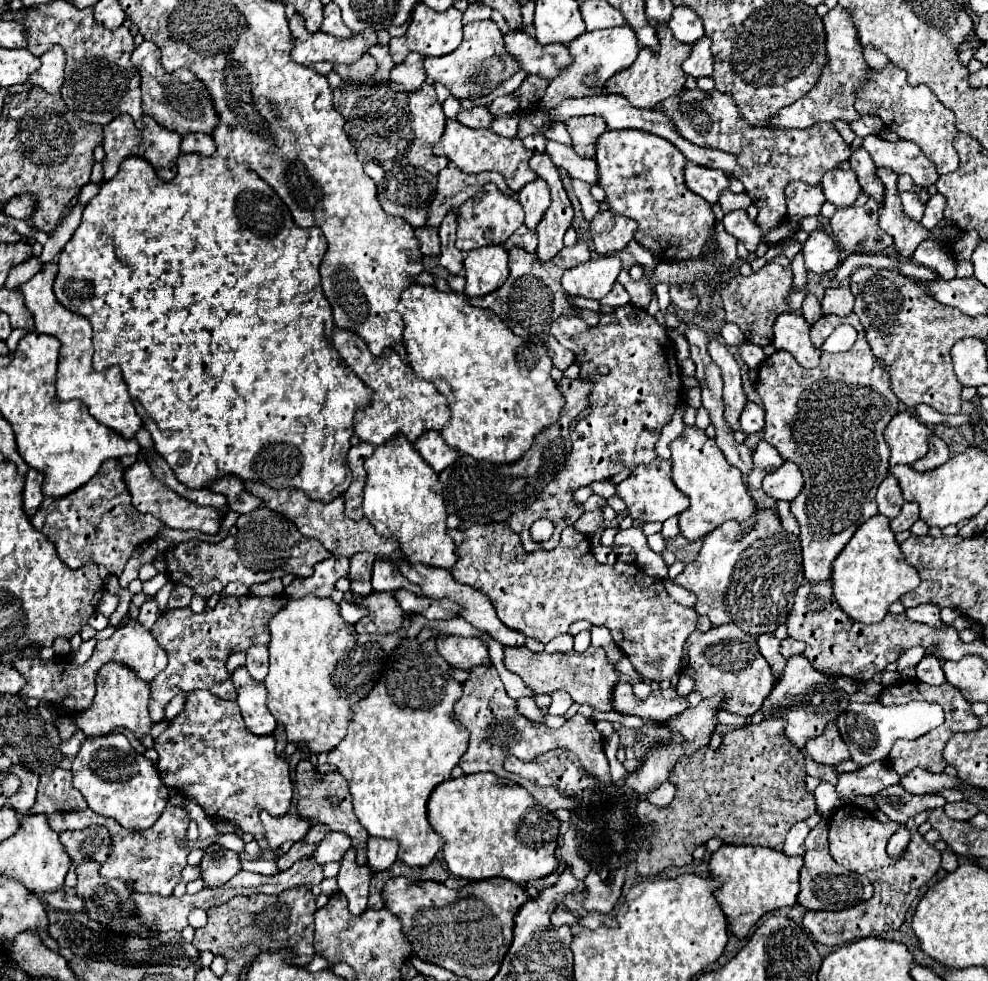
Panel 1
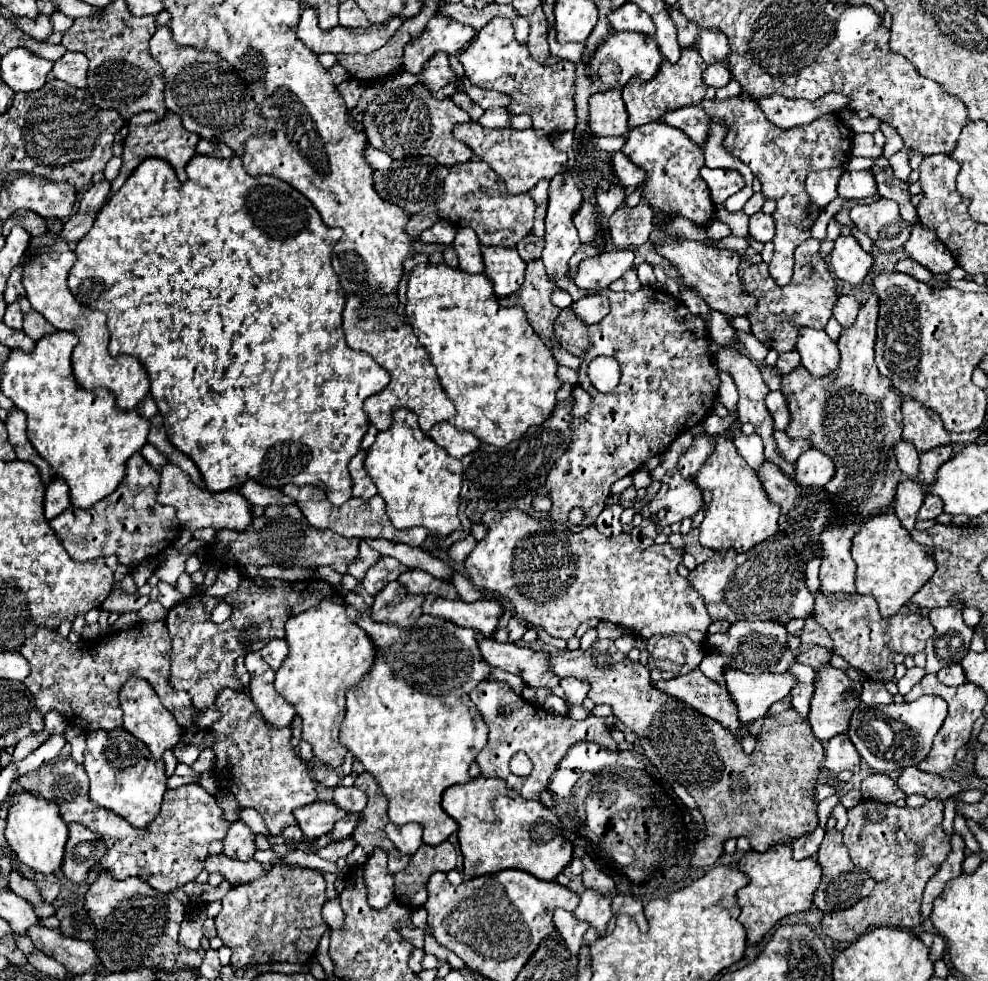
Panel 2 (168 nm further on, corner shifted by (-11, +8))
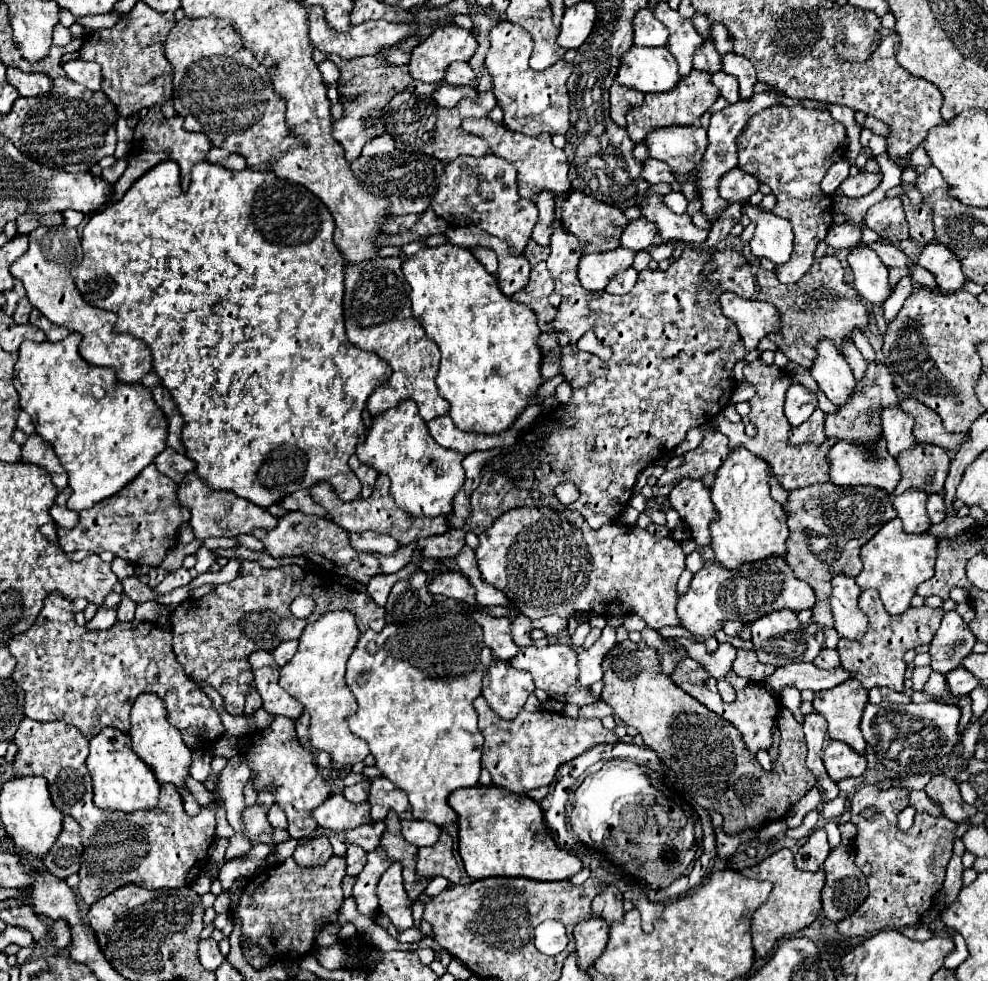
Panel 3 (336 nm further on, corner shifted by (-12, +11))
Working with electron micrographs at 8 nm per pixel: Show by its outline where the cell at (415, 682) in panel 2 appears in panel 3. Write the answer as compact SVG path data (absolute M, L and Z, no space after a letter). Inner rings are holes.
M456 599L434 603L428 615L414 625L384 625L378 633L366 631L360 635L346 671L346 685L358 701L358 711L348 717L348 727L368 743L382 775L408 795L414 819L430 821L440 829L454 823L458 815L448 805L448 795L454 789L478 783L484 737L476 725L473 701L480 695L486 667L494 661L482 641L480 625Z

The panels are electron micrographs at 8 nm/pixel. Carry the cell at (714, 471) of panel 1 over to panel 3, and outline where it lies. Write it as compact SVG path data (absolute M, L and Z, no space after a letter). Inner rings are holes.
M734 447L728 459L716 469L712 503L718 511L718 519L710 523L710 547L722 567L736 569L746 561L760 561L770 555L786 553L786 513L782 505L770 497L768 463L750 453L746 447Z

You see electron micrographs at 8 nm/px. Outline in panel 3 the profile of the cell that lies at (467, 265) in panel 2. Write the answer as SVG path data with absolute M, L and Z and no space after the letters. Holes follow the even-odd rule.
M480 245L470 247L470 251L472 251L472 255L474 255L474 257L476 257L484 267L486 267L488 273L496 273L498 263L496 263L496 255L494 255L494 251L484 249L484 247L480 247Z

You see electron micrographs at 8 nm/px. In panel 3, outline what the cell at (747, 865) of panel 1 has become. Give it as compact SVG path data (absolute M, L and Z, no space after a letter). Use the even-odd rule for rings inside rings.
M784 847L760 863L758 879L766 879L774 885L766 903L762 903L762 907L758 907L754 911L752 921L750 921L754 951L760 957L766 957L772 951L772 947L776 945L776 939L808 927L816 919L816 915L822 909L820 891L824 887L824 873L822 871L814 871L814 873L812 871L798 871L798 867L794 865L794 853Z

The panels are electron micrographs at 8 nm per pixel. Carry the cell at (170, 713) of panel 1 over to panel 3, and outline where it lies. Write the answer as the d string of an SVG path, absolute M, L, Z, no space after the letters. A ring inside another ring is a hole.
M50 593L46 597L44 609L38 615L38 621L26 631L10 639L8 645L10 653L16 657L18 665L12 673L12 679L24 689L26 717L34 721L64 721L82 731L86 739L98 735L102 727L114 727L122 733L128 733L128 713L134 699L144 693L156 693L164 699L168 721L180 729L182 739L188 747L208 747L214 739L224 733L222 721L214 711L208 695L182 671L176 655L172 653L172 633L158 625L158 623L144 623L144 621L130 621L130 623L116 623L106 631L88 631L86 627L78 627L72 615L72 603L64 599L60 593Z

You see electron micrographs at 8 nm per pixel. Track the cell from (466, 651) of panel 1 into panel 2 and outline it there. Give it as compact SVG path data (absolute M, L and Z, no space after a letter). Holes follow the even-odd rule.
M479 638L479 646L491 666L519 676L527 686L555 688L559 684L559 676L555 676L549 668L551 656L547 652L531 650L513 642L501 644L485 638Z

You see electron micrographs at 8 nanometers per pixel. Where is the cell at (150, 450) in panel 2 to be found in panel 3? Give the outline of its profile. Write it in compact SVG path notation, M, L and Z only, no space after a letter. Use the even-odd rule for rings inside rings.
M166 447L162 453L158 453L154 457L154 465L160 473L164 473L166 477L170 477L172 481L180 483L186 471L192 471L196 467L196 463L192 459L188 459L186 455L176 453L174 449Z

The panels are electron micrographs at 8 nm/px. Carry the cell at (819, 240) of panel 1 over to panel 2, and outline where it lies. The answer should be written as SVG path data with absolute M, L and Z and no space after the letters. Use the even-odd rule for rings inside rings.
M839 236L831 252L831 270L839 280L861 286L871 272L873 256L867 254L853 236Z

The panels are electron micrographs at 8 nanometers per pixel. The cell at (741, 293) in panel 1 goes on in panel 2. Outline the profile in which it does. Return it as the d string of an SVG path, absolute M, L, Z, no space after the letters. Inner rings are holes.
M809 238L797 248L795 254L795 274L789 286L777 286L773 278L769 278L767 264L761 262L757 266L749 266L743 272L743 288L747 294L759 300L757 312L749 314L749 322L755 338L771 350L791 352L795 350L799 328L809 326L823 330L833 316L833 306L837 304L837 280L829 270L829 264L819 254L819 240Z

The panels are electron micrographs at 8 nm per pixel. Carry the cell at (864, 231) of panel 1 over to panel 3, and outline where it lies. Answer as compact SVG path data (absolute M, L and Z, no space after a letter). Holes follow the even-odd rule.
M886 197L880 203L874 203L866 211L864 225L876 231L882 241L888 241L892 245L900 243L902 239L908 239L908 221L904 217L902 203L898 197Z

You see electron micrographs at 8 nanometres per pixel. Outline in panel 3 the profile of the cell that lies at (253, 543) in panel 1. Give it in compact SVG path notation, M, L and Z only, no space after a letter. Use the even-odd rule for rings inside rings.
M290 511L284 517L278 519L278 525L270 531L266 529L254 529L252 535L264 543L264 549L268 555L280 559L288 555L302 555L308 561L316 565L324 565L326 571L348 577L360 583L368 583L374 575L380 573L378 559L372 553L360 553L350 547L350 535L330 519L318 517L318 515L302 515L300 511Z

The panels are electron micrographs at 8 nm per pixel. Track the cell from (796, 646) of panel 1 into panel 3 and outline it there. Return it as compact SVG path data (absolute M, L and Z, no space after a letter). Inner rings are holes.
M822 649L818 653L818 657L814 659L814 665L820 667L820 669L836 669L836 667L840 667L838 651L836 649Z

